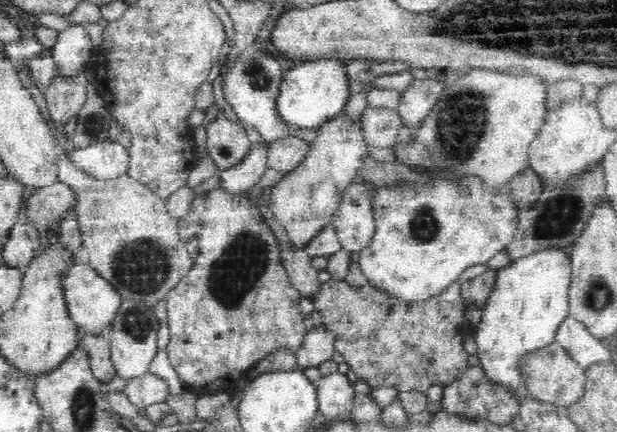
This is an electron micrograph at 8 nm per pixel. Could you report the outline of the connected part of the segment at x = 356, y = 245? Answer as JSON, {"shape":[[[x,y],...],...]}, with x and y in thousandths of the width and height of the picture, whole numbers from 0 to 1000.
{"shape":[[[583,417],[566,421],[558,438],[536,516],[543,519],[556,576],[583,583],[598,563],[606,532],[605,491]]]}

